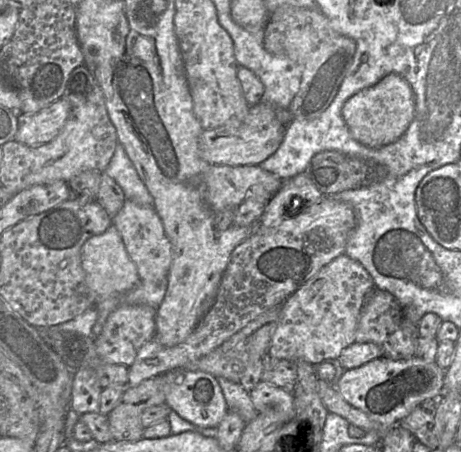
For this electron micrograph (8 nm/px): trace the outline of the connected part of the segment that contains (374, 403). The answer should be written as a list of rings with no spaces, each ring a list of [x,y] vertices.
[[[417,356],[393,360],[386,357],[340,373],[334,387],[351,406],[361,410],[372,420],[391,428],[420,406],[426,399],[438,399],[445,391],[445,370],[435,361],[427,362]]]

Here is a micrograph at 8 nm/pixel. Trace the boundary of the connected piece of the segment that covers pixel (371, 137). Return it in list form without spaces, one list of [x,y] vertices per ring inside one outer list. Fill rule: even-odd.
[[[388,74],[377,84],[350,97],[342,108],[342,116],[353,138],[361,144],[371,148],[391,144],[406,132],[415,117],[412,88],[399,74]]]

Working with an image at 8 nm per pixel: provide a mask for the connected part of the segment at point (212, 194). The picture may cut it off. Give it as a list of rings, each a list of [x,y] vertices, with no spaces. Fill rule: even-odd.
[[[209,165],[204,172],[206,202],[215,211],[236,209],[252,187],[261,185],[275,193],[283,180],[259,165]]]

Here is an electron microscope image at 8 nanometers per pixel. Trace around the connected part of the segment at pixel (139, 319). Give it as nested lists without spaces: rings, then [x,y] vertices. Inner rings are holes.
[[[121,305],[113,310],[103,327],[101,334],[94,337],[98,357],[108,364],[123,364],[130,367],[140,350],[155,334],[157,309],[148,305]]]

